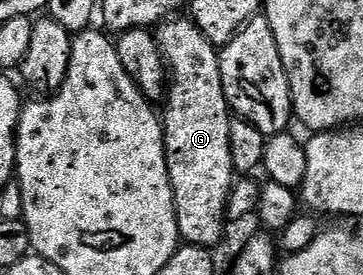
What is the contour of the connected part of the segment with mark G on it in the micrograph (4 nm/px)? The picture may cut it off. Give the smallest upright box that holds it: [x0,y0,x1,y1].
[156,19,236,247]

